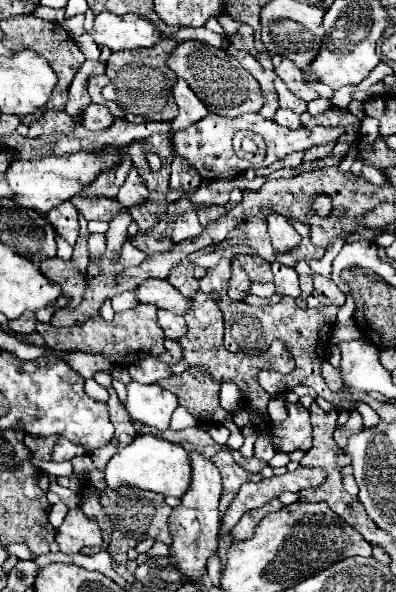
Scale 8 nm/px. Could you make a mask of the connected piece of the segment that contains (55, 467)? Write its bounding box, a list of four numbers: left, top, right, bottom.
[31,458,73,477]

